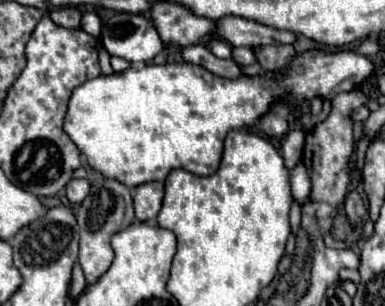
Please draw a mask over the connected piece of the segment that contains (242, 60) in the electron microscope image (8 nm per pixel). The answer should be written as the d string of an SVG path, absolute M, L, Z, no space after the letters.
M234 48L232 50L232 60L238 64L238 66L250 66L256 58L252 54L250 48Z

